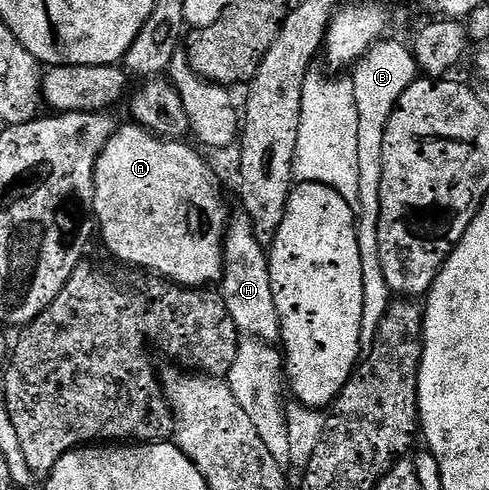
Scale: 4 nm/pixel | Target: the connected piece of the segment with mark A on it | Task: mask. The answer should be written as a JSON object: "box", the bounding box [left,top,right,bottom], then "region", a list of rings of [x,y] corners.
{"box":[92,123,231,289],"region":[[[136,123],[122,124],[116,133],[111,135],[111,139],[103,147],[97,159],[95,167],[95,179],[93,180],[93,206],[92,216],[95,218],[95,225],[101,228],[101,237],[105,240],[105,245],[121,261],[126,261],[129,265],[134,265],[137,271],[152,271],[158,277],[164,277],[167,281],[173,281],[176,285],[184,285],[186,289],[199,289],[212,286],[220,282],[221,272],[225,264],[223,263],[223,247],[225,246],[225,230],[229,224],[231,210],[225,206],[225,197],[221,194],[221,185],[217,182],[217,177],[213,174],[213,169],[196,153],[198,150],[192,144],[184,145],[186,142],[181,139],[166,139],[158,137],[155,133],[150,133],[147,129],[142,129]]]}

